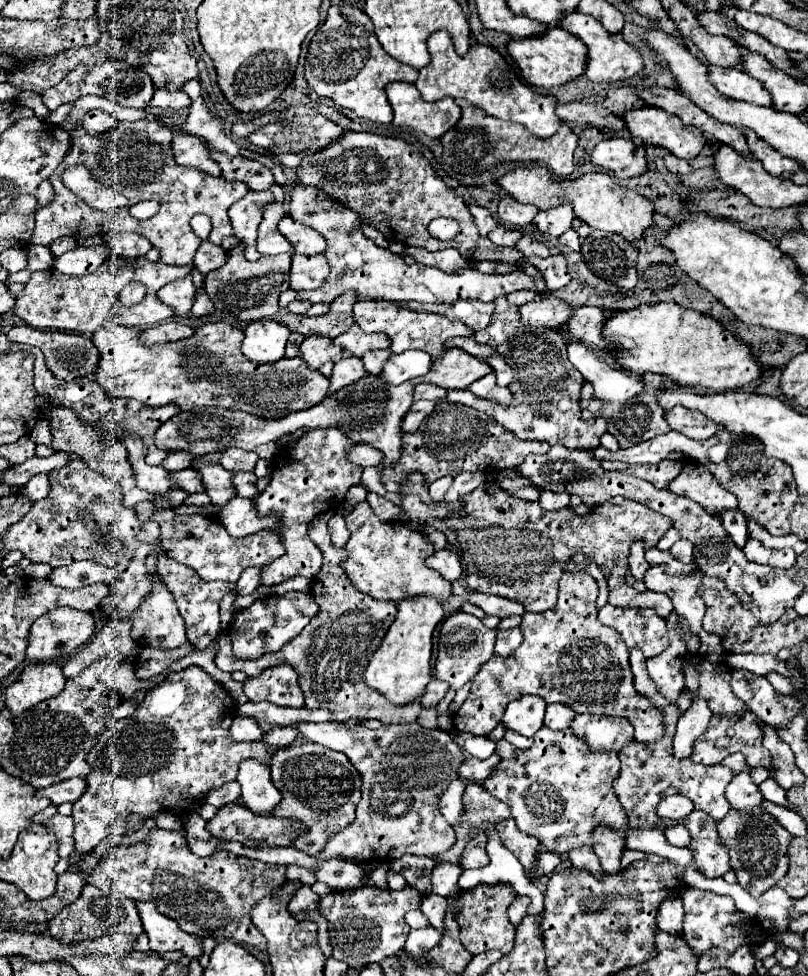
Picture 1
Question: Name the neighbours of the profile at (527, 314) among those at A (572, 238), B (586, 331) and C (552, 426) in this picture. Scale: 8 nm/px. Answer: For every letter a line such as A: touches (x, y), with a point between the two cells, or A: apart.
A: apart
B: touches (569, 319)
C: touches (520, 321)

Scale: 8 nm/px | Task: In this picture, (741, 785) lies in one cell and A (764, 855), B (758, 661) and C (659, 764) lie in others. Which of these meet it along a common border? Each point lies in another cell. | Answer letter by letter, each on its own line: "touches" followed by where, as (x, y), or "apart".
A: touches (745, 811)
B: apart
C: touches (724, 792)

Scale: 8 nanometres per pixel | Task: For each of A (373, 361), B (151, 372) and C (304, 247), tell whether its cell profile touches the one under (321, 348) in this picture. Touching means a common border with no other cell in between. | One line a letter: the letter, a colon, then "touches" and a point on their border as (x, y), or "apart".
A: apart
B: touches (306, 365)
C: apart

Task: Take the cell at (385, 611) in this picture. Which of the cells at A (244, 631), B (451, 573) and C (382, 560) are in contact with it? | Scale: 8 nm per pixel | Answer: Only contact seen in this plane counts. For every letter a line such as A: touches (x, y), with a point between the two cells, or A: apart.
A: touches (283, 646)
B: apart
C: touches (354, 585)

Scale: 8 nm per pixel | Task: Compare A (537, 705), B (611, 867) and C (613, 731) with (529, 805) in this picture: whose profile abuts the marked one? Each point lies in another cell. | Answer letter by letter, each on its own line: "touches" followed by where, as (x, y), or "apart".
A: touches (537, 730)
B: touches (608, 828)
C: touches (587, 744)

